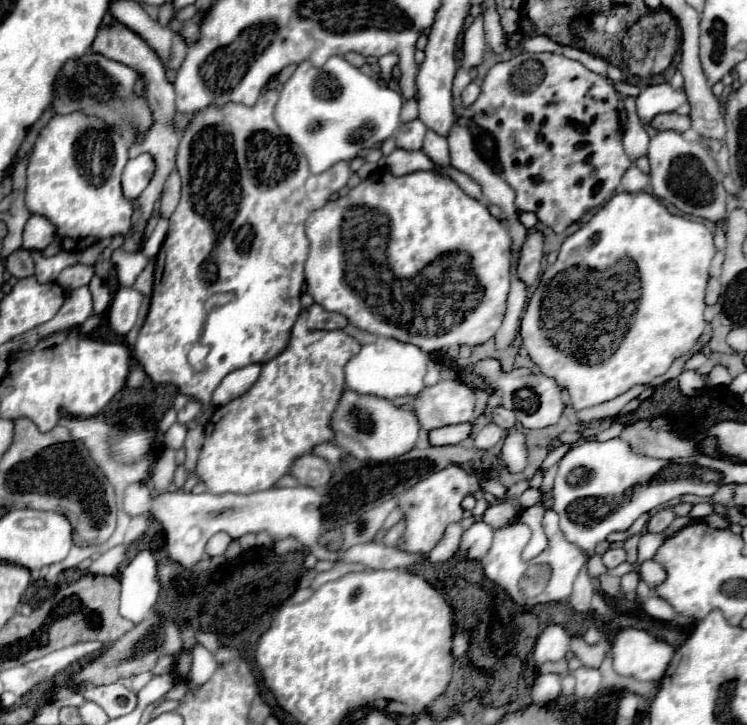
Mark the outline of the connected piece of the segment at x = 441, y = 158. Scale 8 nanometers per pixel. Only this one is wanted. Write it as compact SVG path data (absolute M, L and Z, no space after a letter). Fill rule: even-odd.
M427 131L425 135L425 143L423 143L423 151L425 155L429 155L435 163L439 163L443 167L443 171L449 167L449 149L447 149L447 139L443 139L439 133L435 131Z

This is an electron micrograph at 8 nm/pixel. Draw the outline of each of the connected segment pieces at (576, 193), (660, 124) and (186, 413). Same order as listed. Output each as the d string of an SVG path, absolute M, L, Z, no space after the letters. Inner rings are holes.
M519 53L491 67L481 85L479 99L471 105L473 121L493 133L503 175L517 193L519 211L535 211L539 221L555 233L563 233L583 213L603 205L633 165L623 149L623 127L619 123L619 95L607 77L589 71L583 63L557 53Z
M661 113L651 121L651 127L665 131L665 129L673 129L673 131L687 131L691 127L691 117L689 115L679 115L679 113Z
M189 401L179 413L177 413L177 421L179 423L183 423L183 425L187 425L191 419L195 419L195 415L201 411L201 403L199 401Z

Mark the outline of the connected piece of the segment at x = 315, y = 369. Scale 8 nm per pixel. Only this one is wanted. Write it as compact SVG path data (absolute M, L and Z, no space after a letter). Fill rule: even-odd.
M301 331L301 333L293 333L291 335L291 341L289 341L289 347L275 359L267 361L261 369L261 375L259 379L243 393L239 395L237 399L231 399L227 405L221 405L215 409L213 417L209 419L209 427L207 427L207 435L205 435L205 443L203 443L203 449L199 453L199 459L197 459L197 475L201 477L201 481L207 485L207 489L211 493L251 493L251 491L261 491L261 489L267 489L267 487L273 487L283 475L291 473L291 467L295 463L295 459L307 455L307 453L313 453L315 447L323 445L323 443L331 443L335 439L335 431L331 427L331 419L333 419L333 413L345 393L345 375L343 375L343 367L347 363L347 359L351 359L353 355L359 353L359 343L349 337L347 333L343 331Z

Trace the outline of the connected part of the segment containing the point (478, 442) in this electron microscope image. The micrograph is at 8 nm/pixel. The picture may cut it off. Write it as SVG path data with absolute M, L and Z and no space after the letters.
M489 423L477 433L477 437L471 443L479 451L489 451L501 441L501 435L503 435L503 429L499 425L495 425L495 423Z

